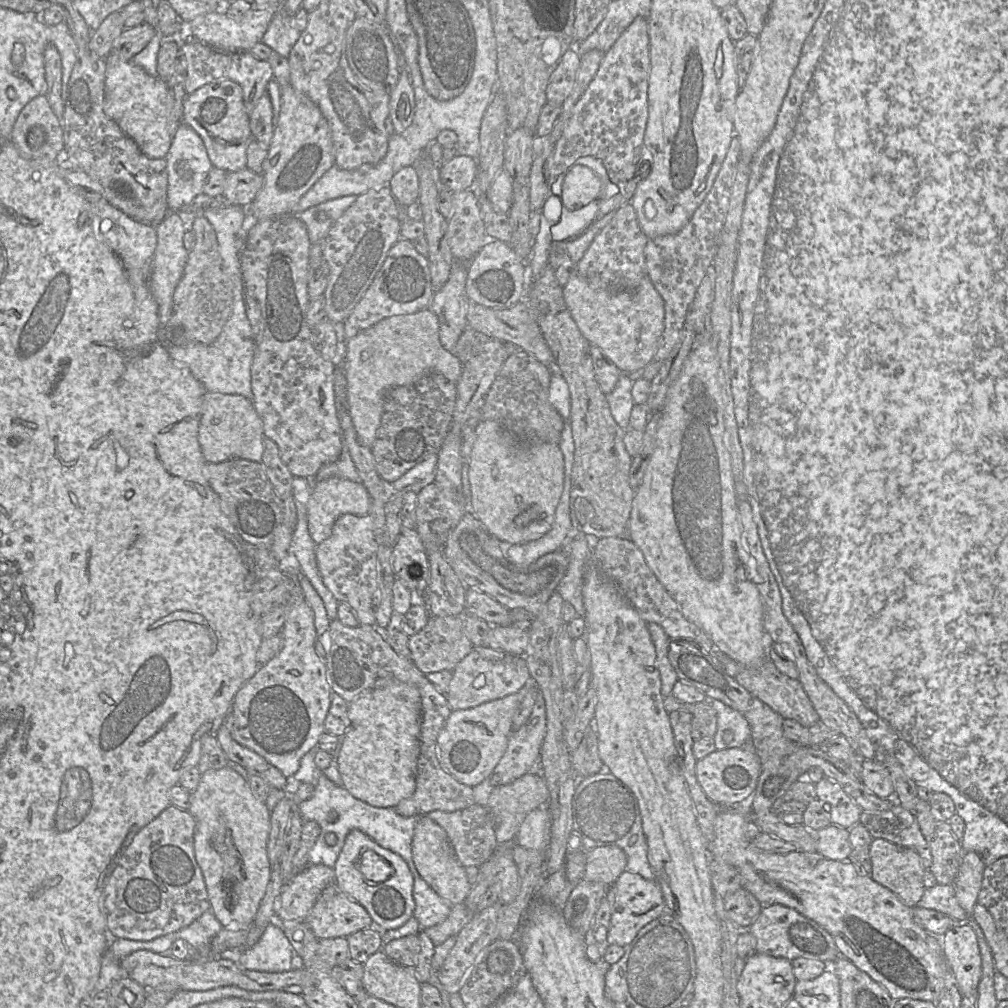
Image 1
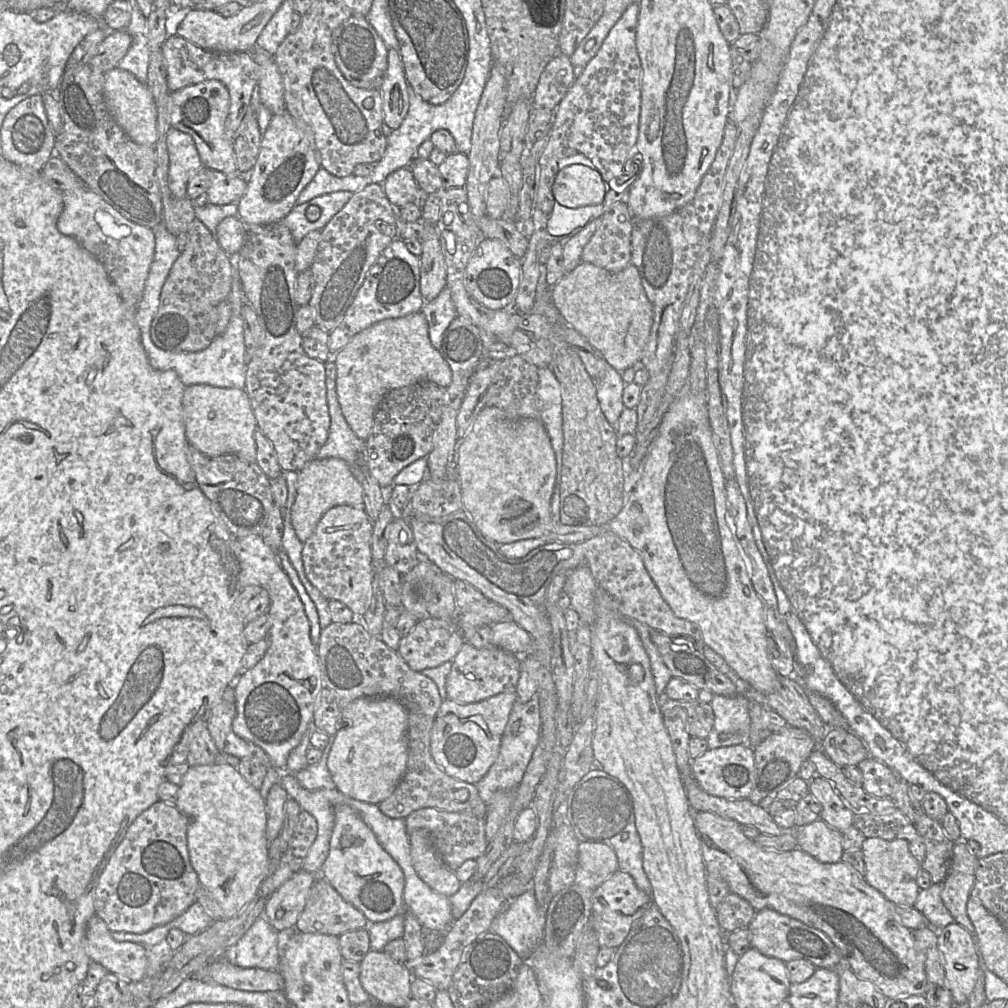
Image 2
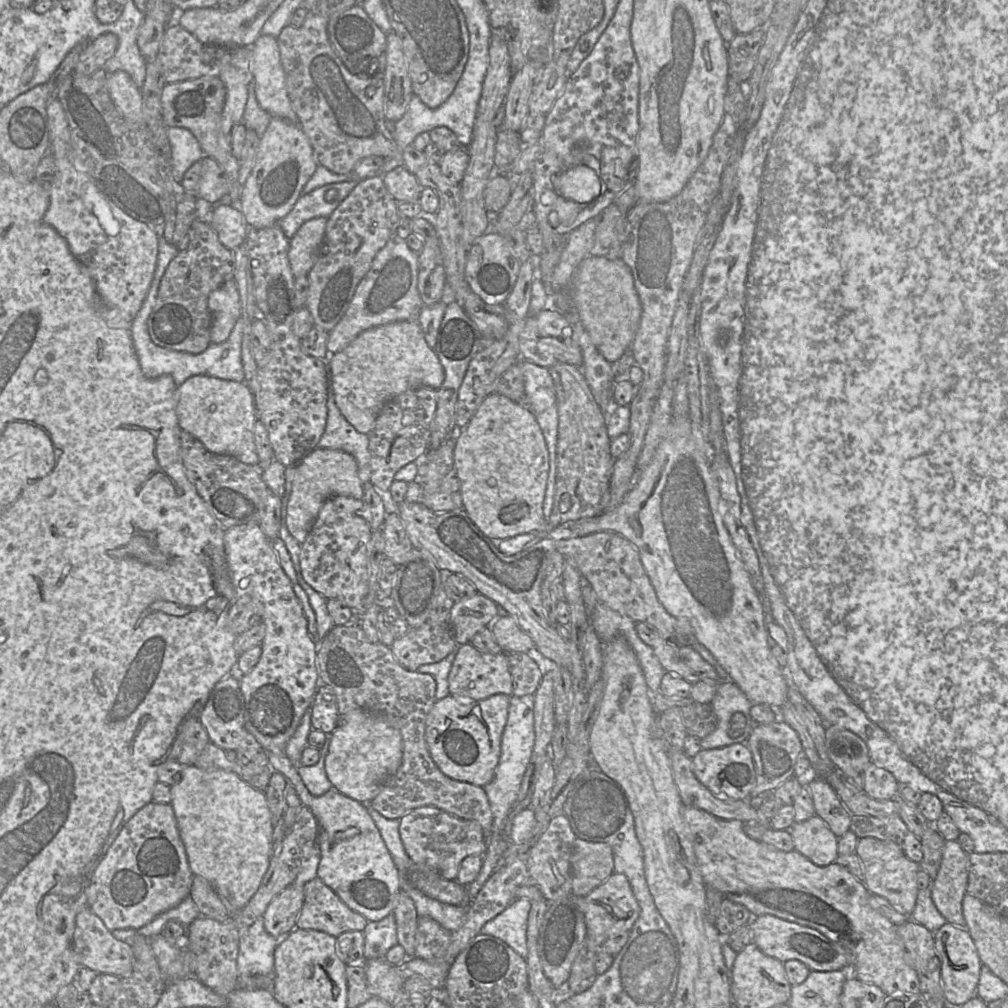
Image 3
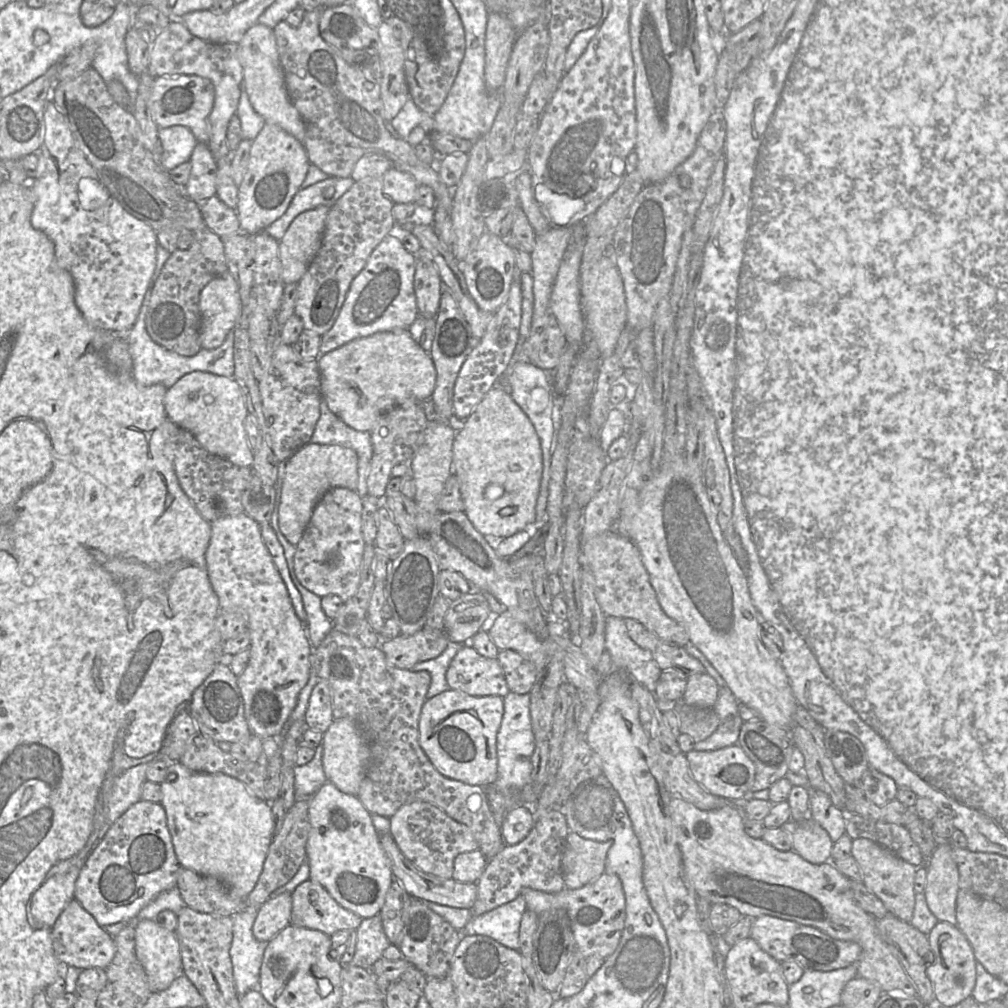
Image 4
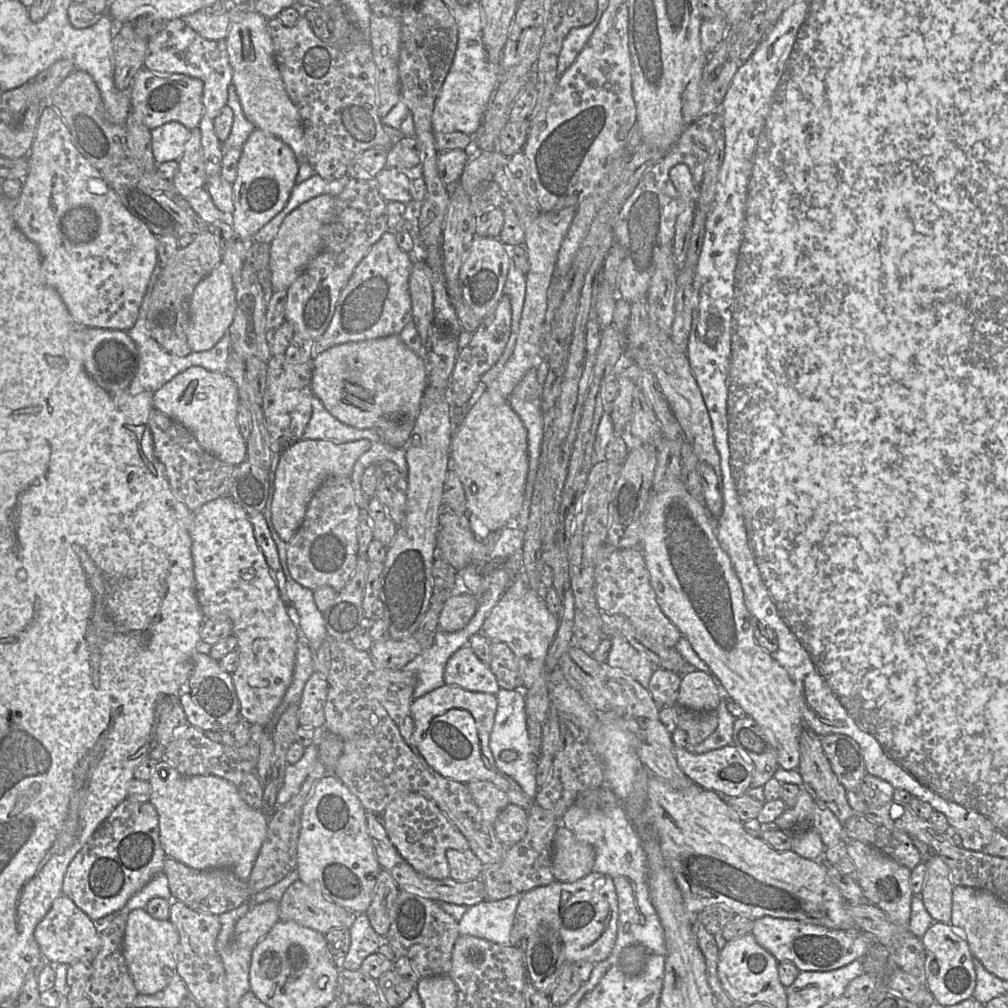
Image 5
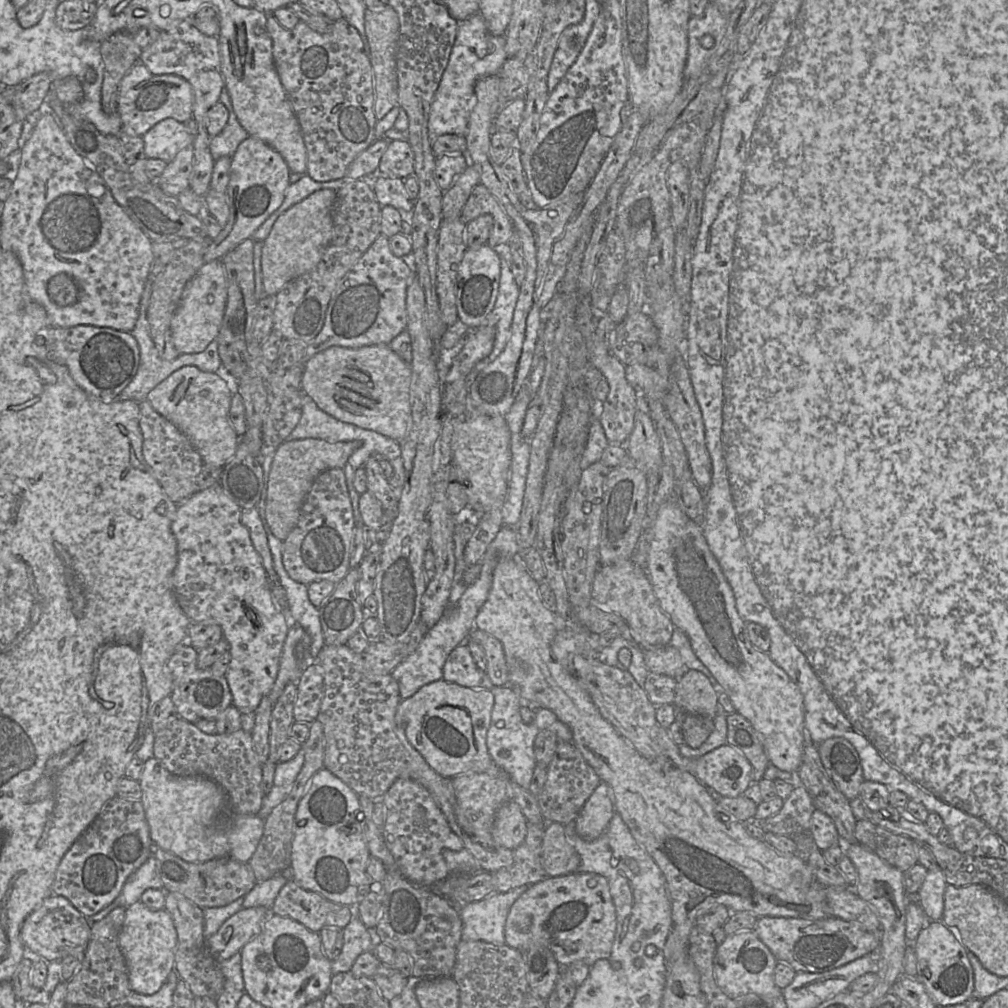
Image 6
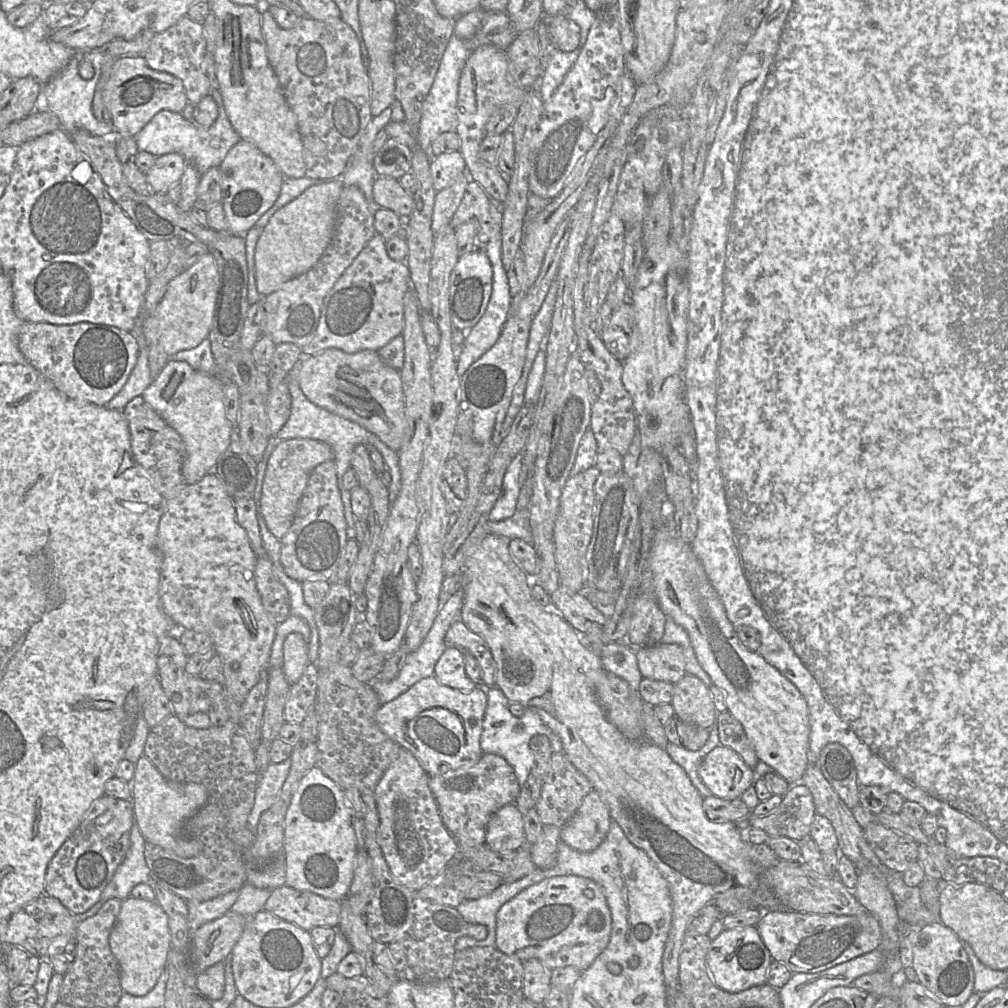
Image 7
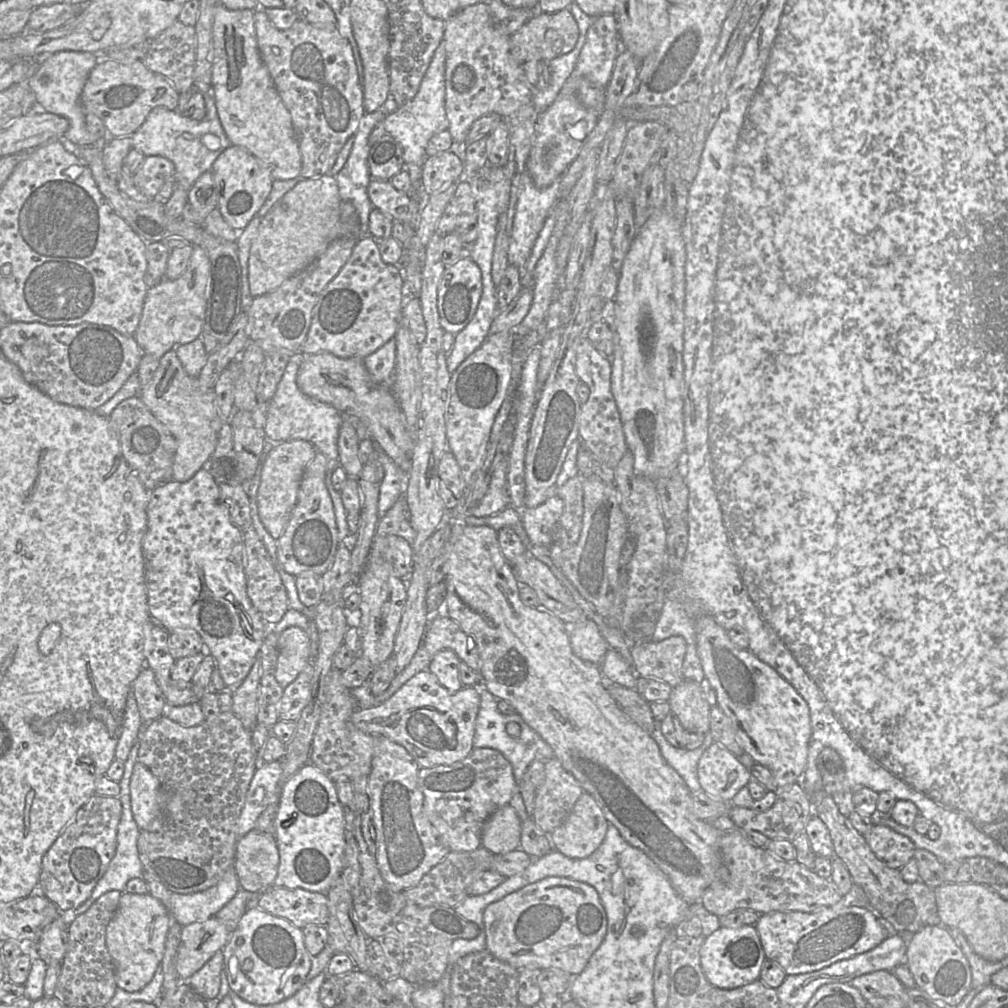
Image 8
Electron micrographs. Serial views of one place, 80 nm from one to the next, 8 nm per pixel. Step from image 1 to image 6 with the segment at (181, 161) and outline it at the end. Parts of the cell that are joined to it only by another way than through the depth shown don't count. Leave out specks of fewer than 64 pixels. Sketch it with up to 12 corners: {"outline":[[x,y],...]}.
{"outline":[[161,120],[142,137],[147,158],[173,160],[193,141],[185,124]]}

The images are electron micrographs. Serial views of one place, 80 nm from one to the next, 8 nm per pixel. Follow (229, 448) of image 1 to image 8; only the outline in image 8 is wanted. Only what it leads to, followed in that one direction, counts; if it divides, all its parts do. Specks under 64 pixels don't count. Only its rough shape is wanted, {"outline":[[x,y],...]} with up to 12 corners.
{"outline":[[159,359],[140,399],[177,442],[173,479],[207,466],[223,423],[215,393]]}

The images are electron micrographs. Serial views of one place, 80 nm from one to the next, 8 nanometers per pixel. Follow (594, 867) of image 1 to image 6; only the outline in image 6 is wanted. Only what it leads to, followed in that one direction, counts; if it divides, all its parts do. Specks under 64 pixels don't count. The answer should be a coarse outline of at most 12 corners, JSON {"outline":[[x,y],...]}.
{"outline":[[546,822],[542,866],[550,877],[578,873],[581,857],[564,825]]}

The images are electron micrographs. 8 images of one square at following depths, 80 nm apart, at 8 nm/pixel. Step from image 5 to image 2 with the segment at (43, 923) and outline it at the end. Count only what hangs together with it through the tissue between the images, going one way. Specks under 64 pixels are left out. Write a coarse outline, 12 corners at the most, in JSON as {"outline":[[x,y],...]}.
{"outline":[[98,915],[88,921],[92,962],[126,981],[146,975],[148,949],[116,941]]}

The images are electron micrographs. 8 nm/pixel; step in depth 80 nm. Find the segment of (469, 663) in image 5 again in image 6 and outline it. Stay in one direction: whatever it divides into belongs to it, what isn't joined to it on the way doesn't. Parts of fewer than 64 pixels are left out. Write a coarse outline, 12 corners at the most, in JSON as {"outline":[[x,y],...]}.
{"outline":[[466,643],[447,657],[442,680],[474,689],[494,687]]}

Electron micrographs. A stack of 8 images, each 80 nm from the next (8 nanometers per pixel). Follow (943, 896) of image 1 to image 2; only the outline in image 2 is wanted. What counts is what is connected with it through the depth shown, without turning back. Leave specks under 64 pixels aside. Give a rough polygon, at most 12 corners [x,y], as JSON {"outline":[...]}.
{"outline":[[942,884],[920,889],[914,907],[938,931],[954,922]]}

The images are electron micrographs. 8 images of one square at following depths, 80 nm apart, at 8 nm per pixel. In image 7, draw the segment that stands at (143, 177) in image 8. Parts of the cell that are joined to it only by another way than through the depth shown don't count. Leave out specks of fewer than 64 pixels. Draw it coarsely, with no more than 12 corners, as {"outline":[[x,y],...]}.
{"outline":[[178,153],[157,157],[146,173],[152,192],[166,194],[187,164]]}

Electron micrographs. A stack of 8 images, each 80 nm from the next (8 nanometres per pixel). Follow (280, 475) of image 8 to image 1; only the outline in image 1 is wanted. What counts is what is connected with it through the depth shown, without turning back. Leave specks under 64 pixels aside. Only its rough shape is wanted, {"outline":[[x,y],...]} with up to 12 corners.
{"outline":[[312,481],[308,531],[319,544],[344,514],[370,514],[360,482]]}

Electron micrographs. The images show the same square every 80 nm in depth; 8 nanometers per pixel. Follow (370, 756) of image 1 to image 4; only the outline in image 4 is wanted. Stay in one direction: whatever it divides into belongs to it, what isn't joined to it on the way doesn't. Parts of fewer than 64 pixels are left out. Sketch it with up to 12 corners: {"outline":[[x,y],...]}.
{"outline":[[333,721],[323,733],[328,781],[357,796],[369,760],[356,723]]}

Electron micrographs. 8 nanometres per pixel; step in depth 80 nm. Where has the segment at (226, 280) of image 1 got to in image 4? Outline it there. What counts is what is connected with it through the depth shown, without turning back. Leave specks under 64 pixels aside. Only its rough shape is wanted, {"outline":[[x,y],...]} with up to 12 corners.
{"outline":[[205,227],[165,262],[146,329],[194,356],[202,289],[228,271],[220,236]]}

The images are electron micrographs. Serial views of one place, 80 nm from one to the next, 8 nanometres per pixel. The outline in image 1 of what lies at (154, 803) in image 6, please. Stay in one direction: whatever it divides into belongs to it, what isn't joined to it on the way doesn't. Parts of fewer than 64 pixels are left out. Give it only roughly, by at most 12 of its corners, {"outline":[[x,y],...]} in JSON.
{"outline":[[230,766],[190,791],[210,911],[250,927],[271,812]]}

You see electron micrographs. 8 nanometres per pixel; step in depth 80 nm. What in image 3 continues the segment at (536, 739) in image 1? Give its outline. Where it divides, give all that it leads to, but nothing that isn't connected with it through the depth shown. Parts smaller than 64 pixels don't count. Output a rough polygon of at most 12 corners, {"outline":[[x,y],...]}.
{"outline":[[534,694],[510,696],[495,776],[483,788],[503,836],[534,744]]}

